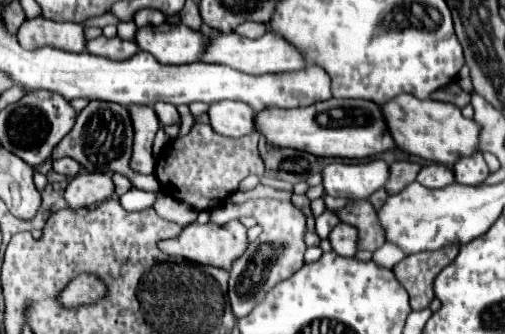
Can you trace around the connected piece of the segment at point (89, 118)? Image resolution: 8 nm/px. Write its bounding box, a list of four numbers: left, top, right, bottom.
[53,101,159,191]

